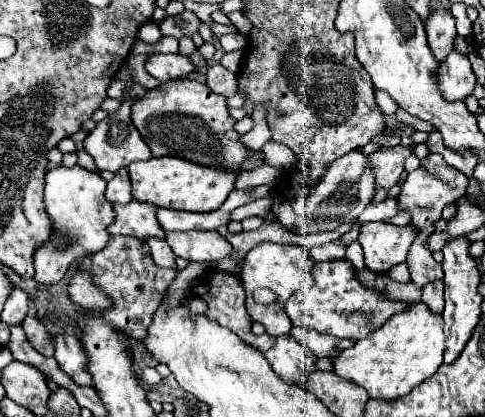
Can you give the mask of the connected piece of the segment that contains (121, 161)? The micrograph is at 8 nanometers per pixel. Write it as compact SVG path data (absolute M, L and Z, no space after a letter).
M123 63L123 67L117 73L117 79L125 81L125 93L123 93L123 99L121 99L121 107L115 113L107 113L107 117L101 123L97 123L97 127L83 141L85 143L85 151L95 159L97 169L99 171L107 169L107 171L113 171L113 173L119 171L121 167L127 167L133 161L147 161L147 159L151 159L149 147L145 145L143 137L139 135L137 127L131 121L131 105L135 101L131 97L131 87L135 85L135 79L133 79L133 73L129 69L129 63Z

